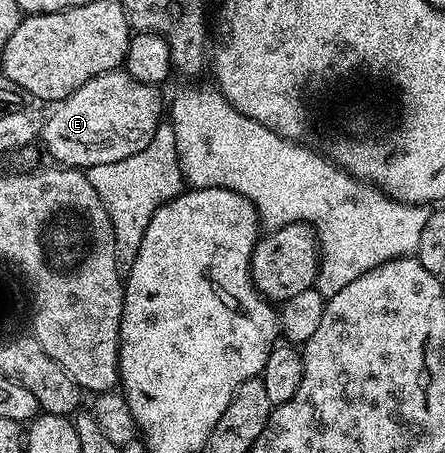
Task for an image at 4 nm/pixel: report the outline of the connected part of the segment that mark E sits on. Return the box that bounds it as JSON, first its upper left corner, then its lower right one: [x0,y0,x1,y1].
[39,69,163,169]

